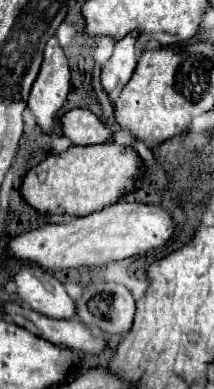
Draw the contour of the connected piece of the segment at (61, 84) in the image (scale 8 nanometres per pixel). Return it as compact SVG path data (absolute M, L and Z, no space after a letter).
M52 37L44 51L42 69L32 85L28 107L42 129L42 133L52 133L54 115L66 103L70 91L70 67L58 45L58 39Z

